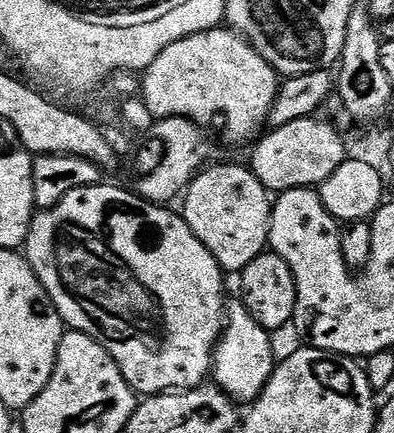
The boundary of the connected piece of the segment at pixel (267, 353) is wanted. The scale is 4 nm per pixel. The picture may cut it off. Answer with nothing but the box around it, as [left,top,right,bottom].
[211,302,275,405]

